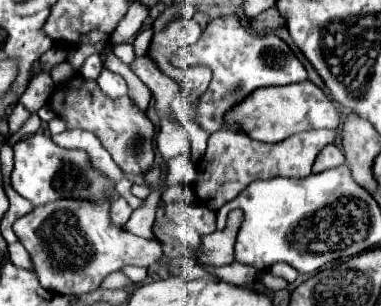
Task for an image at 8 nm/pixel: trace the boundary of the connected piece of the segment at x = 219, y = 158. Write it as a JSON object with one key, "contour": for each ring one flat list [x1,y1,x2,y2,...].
{"contour":[[220,129,210,135,208,149,202,161,198,163,194,193,200,203,204,203,212,211,218,211,224,203,232,201,246,185,250,185,256,179,308,177,312,173,312,163,316,155,322,151,322,147,326,147,328,143,334,143,336,137,338,133,334,129,318,129,318,131,296,133,280,143,268,145,268,143,258,143,250,137,244,137,244,133,232,133,228,129]]}

